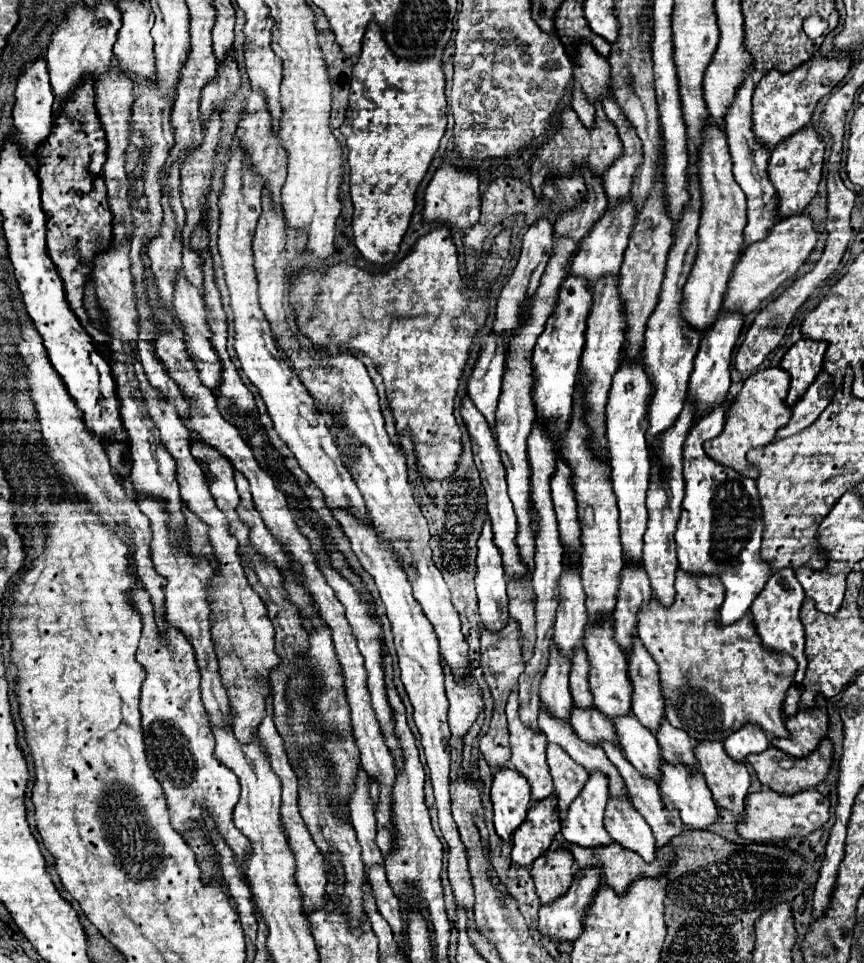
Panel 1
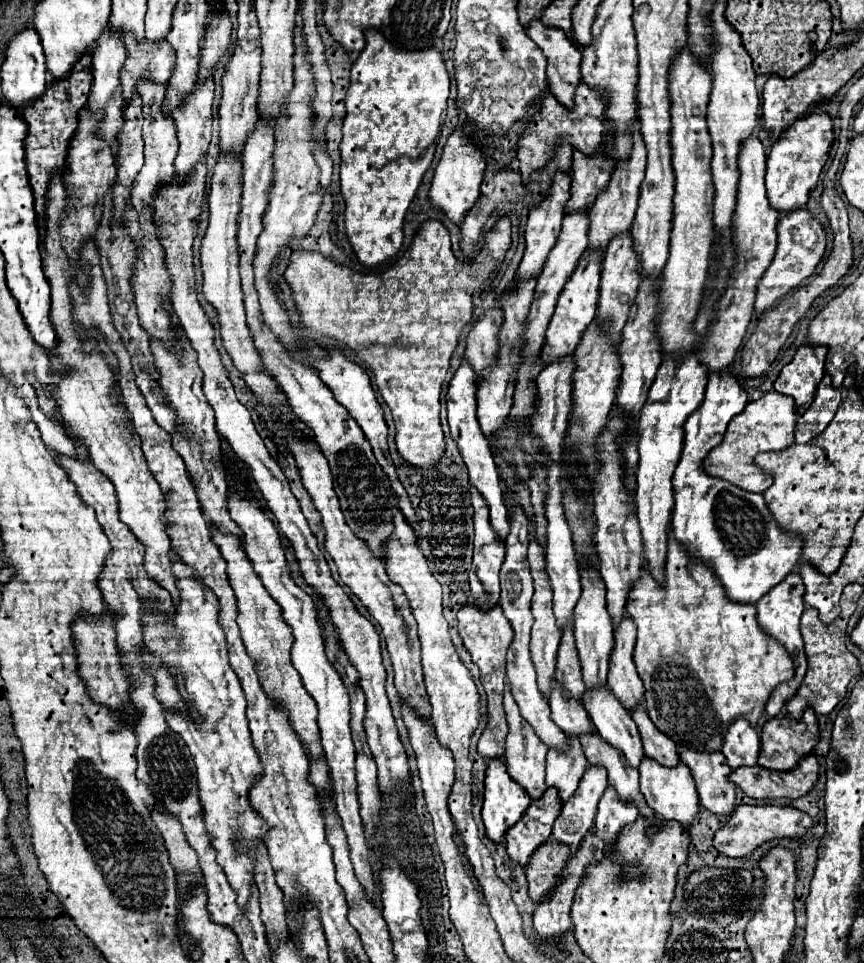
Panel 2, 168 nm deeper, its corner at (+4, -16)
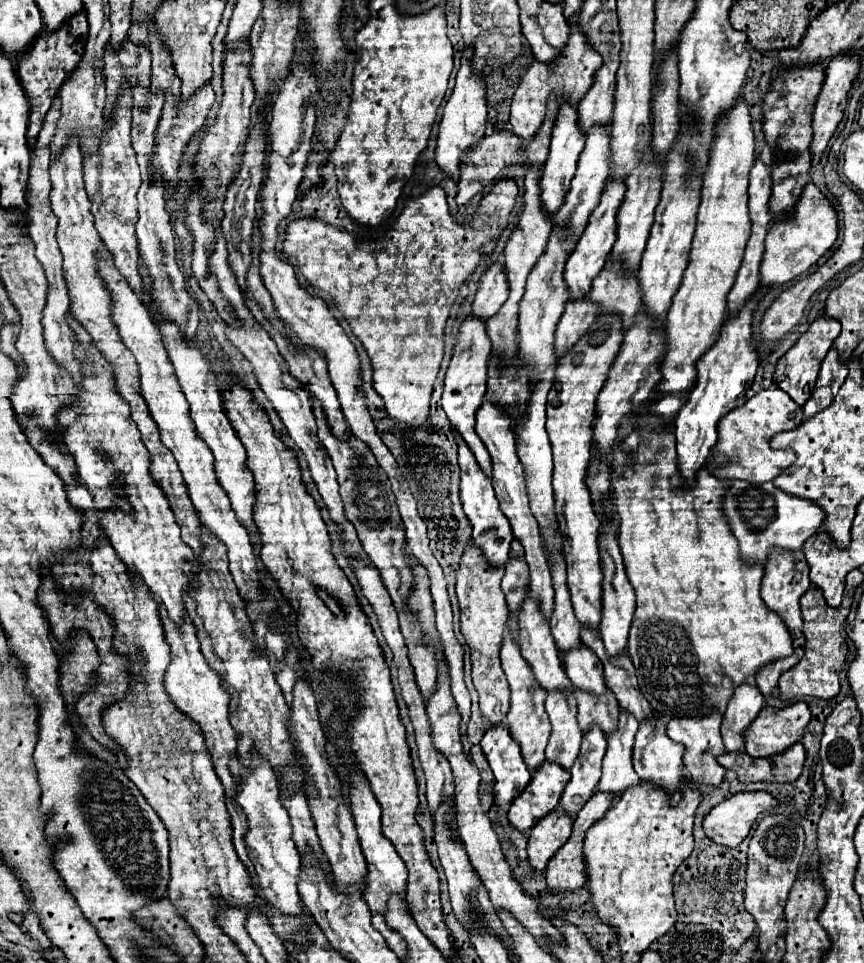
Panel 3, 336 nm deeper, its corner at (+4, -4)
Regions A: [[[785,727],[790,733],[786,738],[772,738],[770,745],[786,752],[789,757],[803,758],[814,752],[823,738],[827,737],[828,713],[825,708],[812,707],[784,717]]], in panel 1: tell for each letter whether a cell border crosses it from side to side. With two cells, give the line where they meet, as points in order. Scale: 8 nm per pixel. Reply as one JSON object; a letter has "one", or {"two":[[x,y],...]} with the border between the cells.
{"A":"one"}

